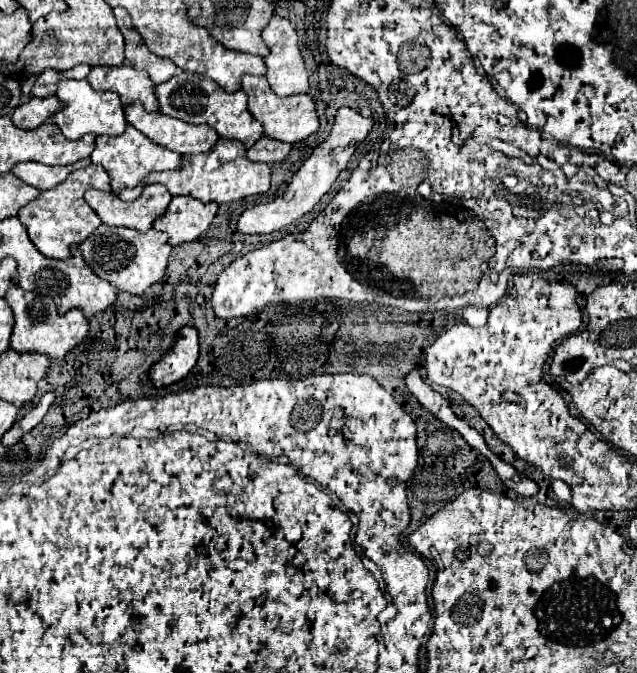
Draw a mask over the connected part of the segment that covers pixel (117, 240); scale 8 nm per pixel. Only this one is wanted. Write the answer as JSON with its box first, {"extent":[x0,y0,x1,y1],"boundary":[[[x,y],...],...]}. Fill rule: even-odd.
{"extent":[80,224,172,296],"boundary":[[[102,224],[100,228],[96,228],[96,232],[88,240],[80,244],[80,250],[82,250],[86,264],[100,278],[108,280],[122,292],[142,296],[152,284],[162,282],[172,246],[168,244],[168,236],[164,236],[164,232],[158,232],[154,228],[148,234],[142,234],[138,230],[114,228],[114,226]]]}

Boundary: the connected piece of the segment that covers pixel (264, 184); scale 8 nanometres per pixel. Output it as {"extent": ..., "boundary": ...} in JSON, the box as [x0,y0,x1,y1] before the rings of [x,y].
{"extent":[146,138,270,204],"boundary":[[[220,138],[212,152],[196,154],[196,156],[184,156],[182,168],[176,172],[154,172],[146,178],[146,184],[160,182],[168,188],[172,196],[190,196],[204,204],[216,202],[234,202],[244,196],[264,194],[270,190],[270,166],[264,162],[248,162],[244,144],[236,140]]]}

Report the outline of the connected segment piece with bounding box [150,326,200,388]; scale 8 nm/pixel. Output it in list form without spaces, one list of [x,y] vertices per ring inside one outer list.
[[[186,326],[178,332],[176,344],[170,354],[166,354],[158,364],[150,370],[150,380],[156,388],[164,388],[170,384],[180,382],[188,376],[188,372],[194,368],[198,360],[198,330],[192,326]]]

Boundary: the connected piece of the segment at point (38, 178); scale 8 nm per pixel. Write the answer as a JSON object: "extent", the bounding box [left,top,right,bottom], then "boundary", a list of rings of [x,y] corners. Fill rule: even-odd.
{"extent":[12,158,90,190],"boundary":[[[90,158],[78,160],[76,164],[68,164],[68,166],[44,166],[36,162],[24,162],[24,164],[16,164],[16,168],[12,168],[12,174],[38,190],[50,190],[62,184],[70,172],[78,168],[86,168],[88,164],[90,164]]]}

